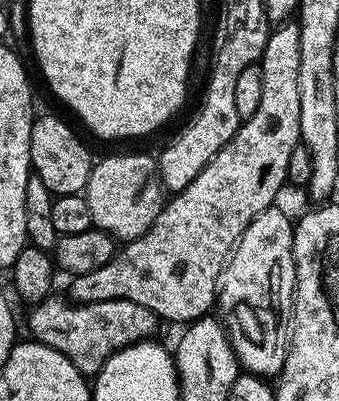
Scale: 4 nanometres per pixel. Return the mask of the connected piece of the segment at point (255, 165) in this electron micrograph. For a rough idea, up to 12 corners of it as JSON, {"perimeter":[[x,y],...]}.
{"perimeter":[[300,24],[269,30],[254,117],[74,303],[213,310],[246,225],[289,182]]}

